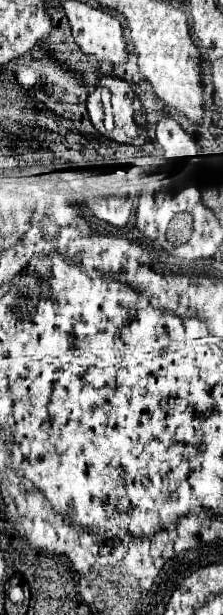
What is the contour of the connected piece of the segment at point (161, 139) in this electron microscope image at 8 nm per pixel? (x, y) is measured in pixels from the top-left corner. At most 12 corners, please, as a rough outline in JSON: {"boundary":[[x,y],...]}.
{"boundary":[[163,115],[155,137],[165,159],[191,159],[197,145],[181,125]]}

